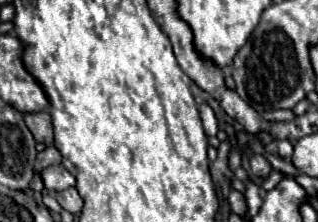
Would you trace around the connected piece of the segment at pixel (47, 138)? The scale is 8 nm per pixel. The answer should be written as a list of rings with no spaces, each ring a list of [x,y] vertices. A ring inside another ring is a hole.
[[[47,111],[27,113],[25,123],[27,123],[29,131],[33,133],[35,141],[45,143],[45,145],[53,145],[53,125],[51,125],[51,115]]]

